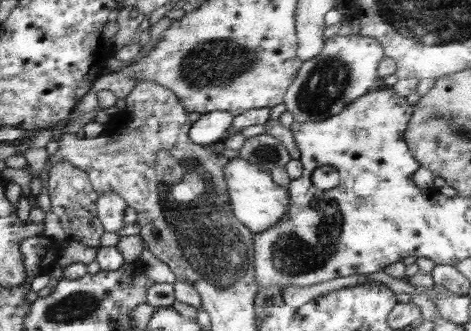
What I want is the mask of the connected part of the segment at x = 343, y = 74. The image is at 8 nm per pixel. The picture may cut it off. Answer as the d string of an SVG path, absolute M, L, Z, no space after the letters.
M360 33L347 36L334 35L329 37L323 50L314 58L303 61L299 68L299 75L288 87L286 99L283 104L286 111L292 113L295 122L304 123L308 121L320 122L330 119L344 111L350 104L360 99L362 95L368 95L370 88L374 88L374 82L378 80L379 64L386 58L386 50L379 40Z

